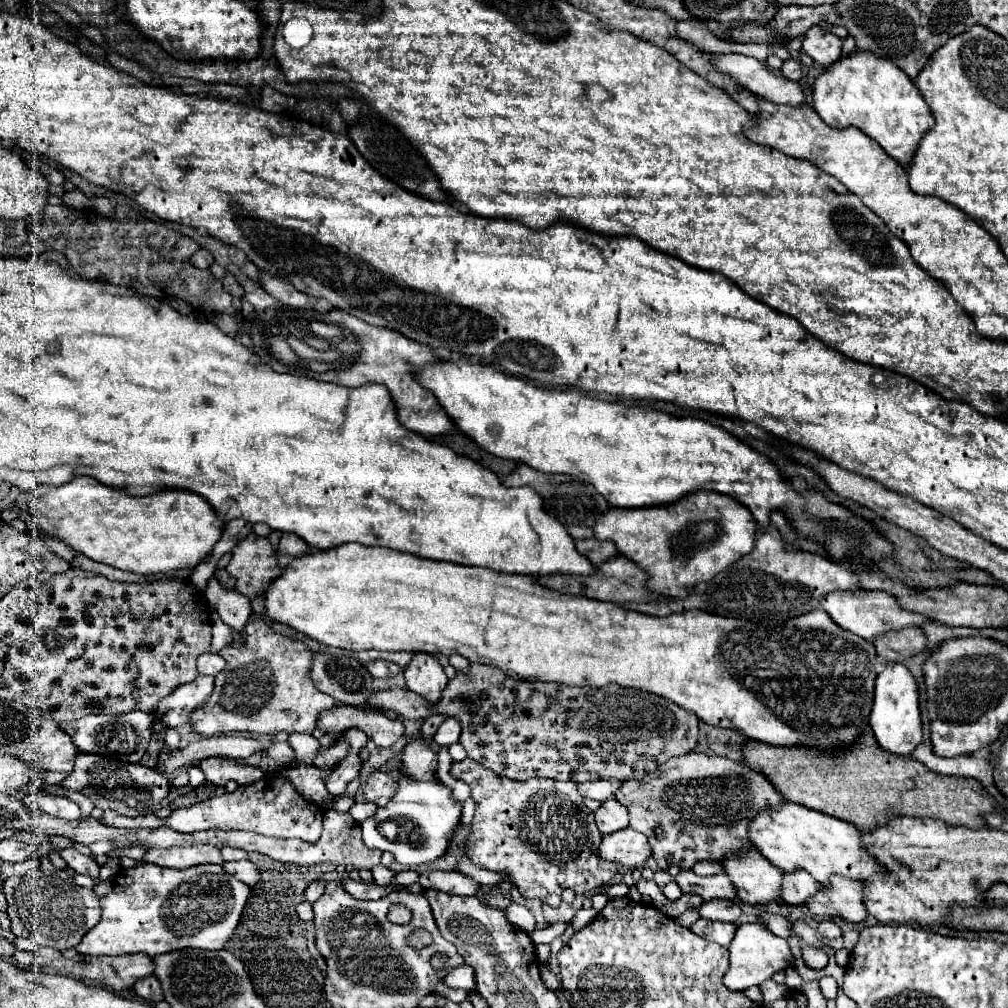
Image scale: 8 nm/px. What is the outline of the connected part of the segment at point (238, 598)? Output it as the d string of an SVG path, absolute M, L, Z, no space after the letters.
M214 577L208 579L208 587L206 587L204 593L206 593L210 607L218 613L218 617L226 625L230 625L234 631L244 631L244 627L250 619L250 613L252 613L250 599L246 595L242 595L235 589L226 589Z

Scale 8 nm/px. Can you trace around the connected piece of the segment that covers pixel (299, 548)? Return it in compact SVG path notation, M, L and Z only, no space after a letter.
M282 533L280 543L278 543L278 553L296 557L296 555L302 555L302 553L306 553L306 551L308 551L308 545L306 545L304 539L300 539L300 537L294 535L294 533Z

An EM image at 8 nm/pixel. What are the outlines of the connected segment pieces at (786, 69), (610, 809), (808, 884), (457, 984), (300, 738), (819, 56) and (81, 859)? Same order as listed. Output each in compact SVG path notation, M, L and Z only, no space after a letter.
M786 59L782 65L782 75L790 81L800 81L802 77L802 65L796 59Z
M616 799L604 801L602 807L594 815L596 815L596 823L602 835L610 835L628 827L628 811Z
M798 871L798 875L784 875L784 889L782 889L784 903L806 905L818 891L822 891L822 885L804 871Z
M462 965L454 971L450 971L444 979L444 983L448 987L454 987L454 989L474 989L476 987L476 973L470 965Z
M294 733L290 735L288 743L294 747L296 751L296 761L304 763L304 765L314 765L314 757L318 753L318 741L312 735L304 735L304 733Z
M814 25L802 41L802 51L814 59L818 65L832 65L842 55L842 41L830 31L822 31L820 25Z
M74 847L64 849L60 855L62 855L62 859L68 863L68 867L72 867L76 873L88 875L88 877L92 877L92 879L98 879L98 875L100 875L100 865L96 863L94 857L84 855L84 853L76 851Z

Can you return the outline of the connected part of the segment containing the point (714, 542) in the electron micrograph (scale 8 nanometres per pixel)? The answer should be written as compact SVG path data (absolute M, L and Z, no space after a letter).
M698 491L698 495L686 495L674 507L646 507L638 511L612 507L598 519L594 533L596 539L614 541L624 557L638 563L650 575L648 587L654 593L684 599L698 583L710 581L754 549L756 521L736 499L714 491Z

